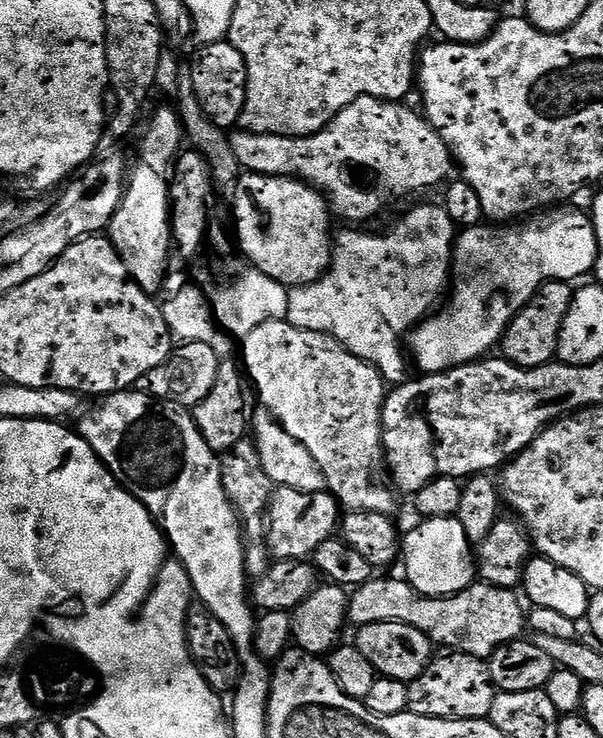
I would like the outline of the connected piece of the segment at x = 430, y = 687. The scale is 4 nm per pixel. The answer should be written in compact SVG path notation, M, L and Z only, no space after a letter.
M448 650L433 655L423 674L408 684L408 693L408 711L419 716L442 720L487 720L498 689L481 657Z

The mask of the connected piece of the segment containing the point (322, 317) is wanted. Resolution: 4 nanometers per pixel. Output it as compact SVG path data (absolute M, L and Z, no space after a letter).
M439 203L420 204L410 209L404 220L398 221L389 232L344 232L340 237L337 235L328 271L312 284L288 288L288 323L295 328L334 338L350 354L375 368L389 385L404 383L406 352L402 341L413 325L437 307L440 291L449 287L457 235L458 225Z

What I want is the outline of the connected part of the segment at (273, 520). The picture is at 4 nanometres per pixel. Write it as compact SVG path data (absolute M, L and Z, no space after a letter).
M277 487L266 513L268 550L276 560L303 560L322 542L333 539L342 520L342 509L329 492L303 492Z

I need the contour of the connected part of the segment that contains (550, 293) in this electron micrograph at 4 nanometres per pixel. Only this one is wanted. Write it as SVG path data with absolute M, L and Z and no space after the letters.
M549 280L525 308L508 324L502 341L503 359L516 364L519 368L540 368L553 363L556 347L560 341L560 331L566 314L572 305L574 288L563 280Z

